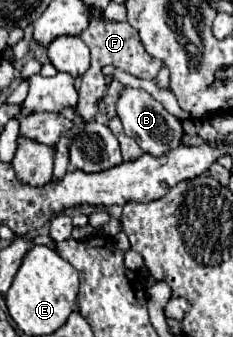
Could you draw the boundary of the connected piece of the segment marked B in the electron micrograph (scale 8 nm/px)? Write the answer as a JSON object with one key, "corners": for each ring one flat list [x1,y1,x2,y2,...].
{"corners":[[134,88,122,90,122,94,116,102,116,112,124,124,124,132,130,138,134,138,144,152,148,152,152,156,164,156,166,152,178,148,182,144,182,136,184,136,182,122,176,116,168,114,168,110,144,90,134,90]]}

